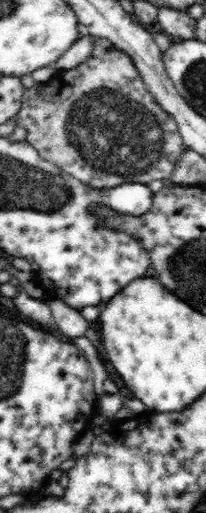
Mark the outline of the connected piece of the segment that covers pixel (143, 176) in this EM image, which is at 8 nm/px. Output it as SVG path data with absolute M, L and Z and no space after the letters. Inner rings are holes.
M95 37L92 42L92 51L90 52L90 57L84 63L77 65L74 69L61 70L57 72L56 75L47 84L34 84L34 86L24 91L24 97L22 97L22 107L20 113L16 115L19 119L19 125L23 125L29 131L26 140L29 144L32 144L46 161L52 162L54 165L59 166L64 173L71 175L87 183L89 186L99 187L100 189L110 189L113 186L124 185L124 182L140 182L141 184L148 185L152 181L162 181L166 178L172 178L174 175L174 167L178 165L182 153L186 153L189 147L184 144L184 138L180 135L180 130L178 130L178 124L176 120L172 119L172 116L168 115L168 112L164 111L157 101L154 101L152 95L149 95L147 87L144 85L144 80L141 79L140 72L136 69L136 64L133 63L132 59L126 53L118 49L111 41L106 38ZM64 145L76 145L78 151L72 149L66 149Z

